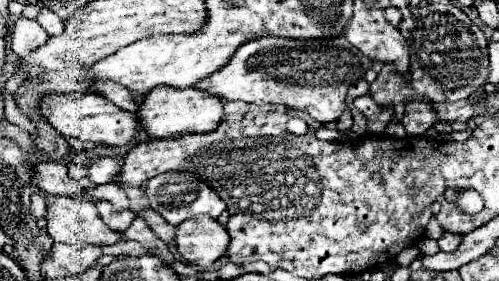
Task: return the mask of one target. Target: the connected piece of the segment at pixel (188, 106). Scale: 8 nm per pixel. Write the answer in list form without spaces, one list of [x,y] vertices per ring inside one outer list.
[[[155,86],[149,90],[139,104],[137,120],[145,132],[145,138],[177,138],[185,134],[203,134],[215,130],[223,116],[223,100],[215,98],[207,92],[187,88],[187,90],[171,90],[169,86]]]

